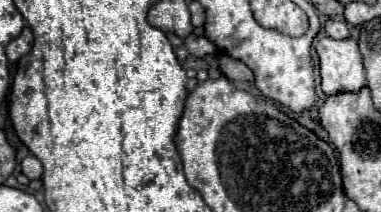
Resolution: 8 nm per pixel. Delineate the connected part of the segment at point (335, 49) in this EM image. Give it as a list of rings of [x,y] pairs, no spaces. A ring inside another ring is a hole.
[[[321,38],[315,46],[321,62],[321,88],[325,94],[359,92],[365,86],[363,56],[355,38]]]

